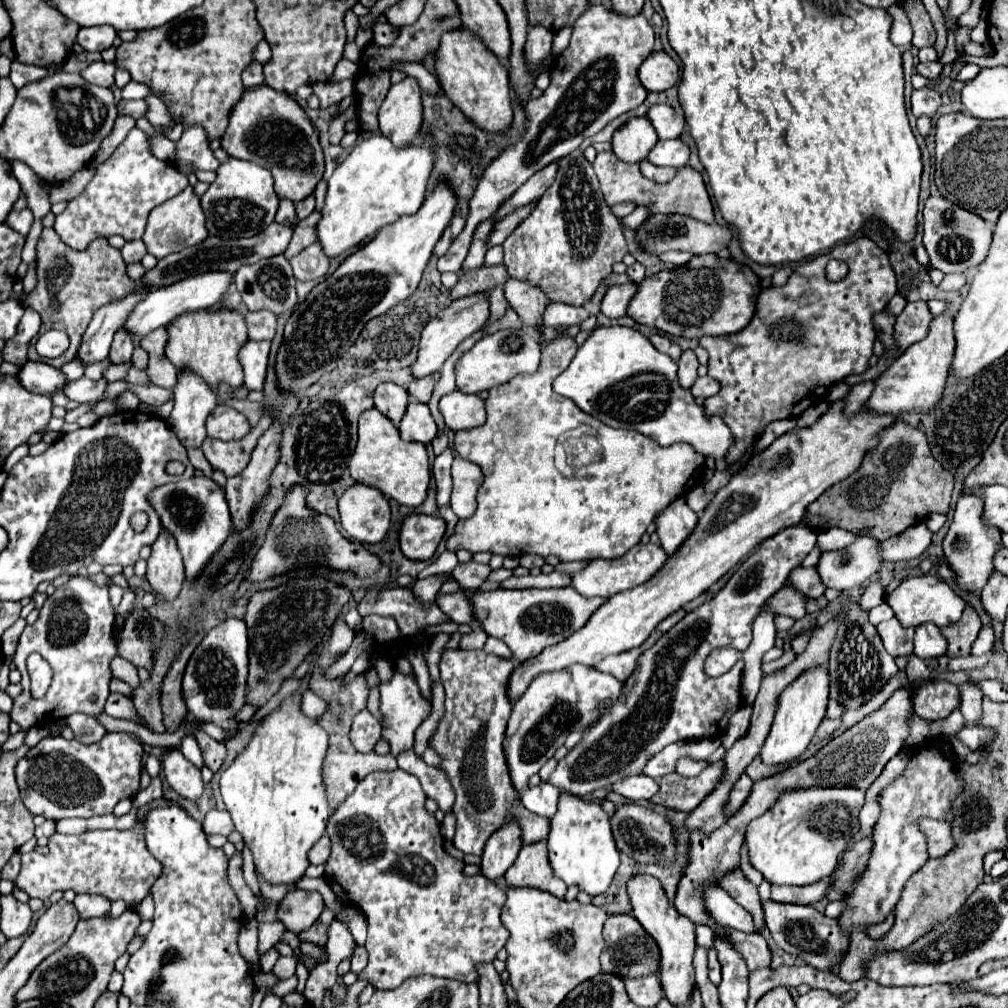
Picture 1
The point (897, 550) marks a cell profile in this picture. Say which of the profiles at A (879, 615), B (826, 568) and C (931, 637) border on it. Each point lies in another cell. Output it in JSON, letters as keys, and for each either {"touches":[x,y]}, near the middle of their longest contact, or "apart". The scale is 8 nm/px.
{"A":"apart","B":{"touches":[881,551]},"C":"apart"}

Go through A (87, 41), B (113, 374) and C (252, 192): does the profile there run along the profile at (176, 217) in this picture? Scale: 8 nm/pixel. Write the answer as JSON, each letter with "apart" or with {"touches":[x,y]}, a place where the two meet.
{"A":"apart","B":"apart","C":{"touches":[204,215]}}

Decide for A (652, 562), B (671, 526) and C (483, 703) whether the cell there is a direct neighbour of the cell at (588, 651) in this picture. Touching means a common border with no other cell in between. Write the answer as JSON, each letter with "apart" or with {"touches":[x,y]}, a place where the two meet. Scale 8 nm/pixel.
{"A":{"touches":[641,583]},"B":{"touches":[685,539]},"C":{"touches":[509,683]}}

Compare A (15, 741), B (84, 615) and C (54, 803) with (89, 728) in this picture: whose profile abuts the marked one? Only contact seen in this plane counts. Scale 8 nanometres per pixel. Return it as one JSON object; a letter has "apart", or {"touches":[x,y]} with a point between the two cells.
{"A":"apart","B":{"touches":[82,713]},"C":{"touches":[90,743]}}

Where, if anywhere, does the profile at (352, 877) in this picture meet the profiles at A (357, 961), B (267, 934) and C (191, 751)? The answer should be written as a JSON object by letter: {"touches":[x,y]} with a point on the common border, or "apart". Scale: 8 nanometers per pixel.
{"A":{"touches":[368,958]},"B":"apart","C":"apart"}

